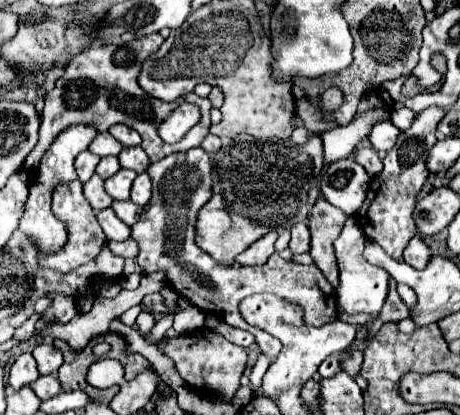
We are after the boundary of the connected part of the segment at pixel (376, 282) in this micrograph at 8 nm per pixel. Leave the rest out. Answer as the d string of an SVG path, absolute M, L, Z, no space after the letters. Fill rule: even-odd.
M349 217L341 235L335 241L335 255L339 263L339 281L341 281L337 289L337 305L347 313L377 313L377 309L383 307L387 297L389 273L385 269L371 265L367 259L363 259L365 243L367 243L367 237L357 217Z

